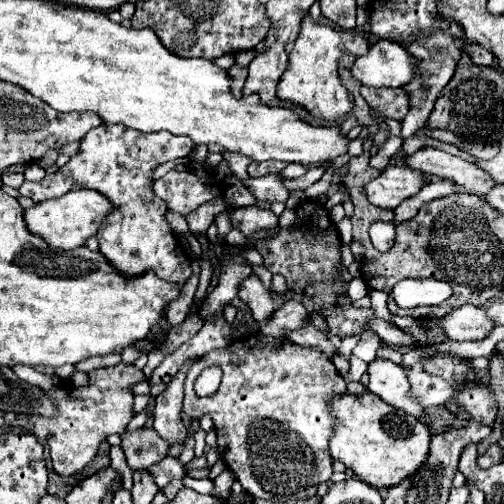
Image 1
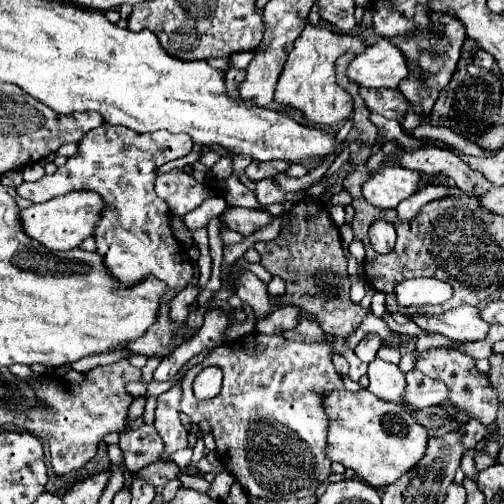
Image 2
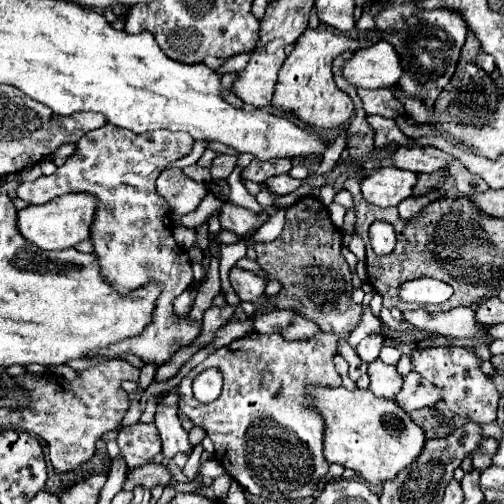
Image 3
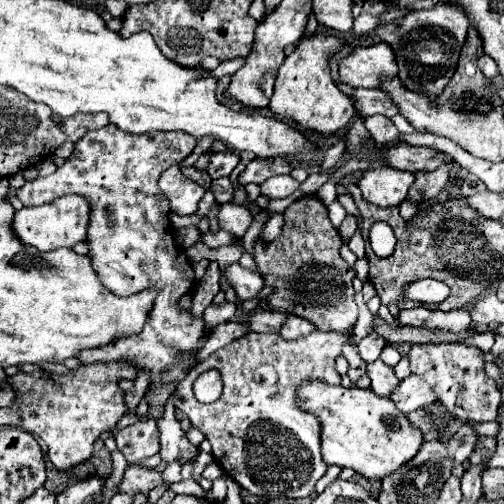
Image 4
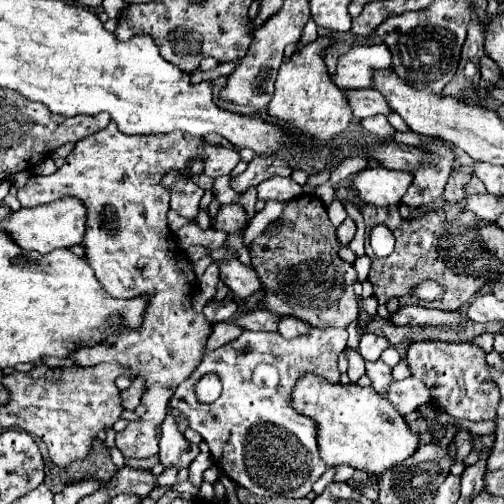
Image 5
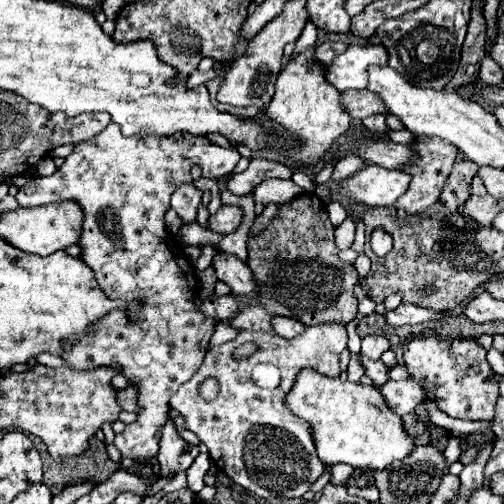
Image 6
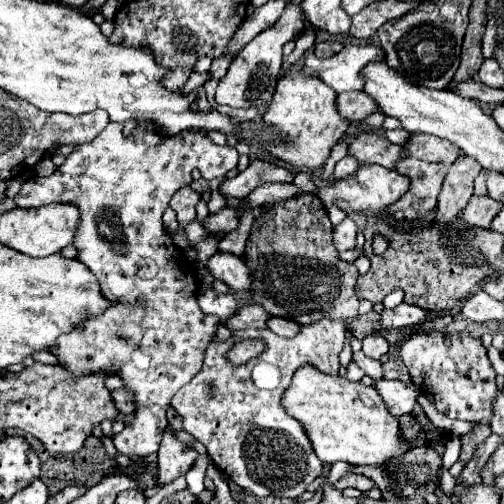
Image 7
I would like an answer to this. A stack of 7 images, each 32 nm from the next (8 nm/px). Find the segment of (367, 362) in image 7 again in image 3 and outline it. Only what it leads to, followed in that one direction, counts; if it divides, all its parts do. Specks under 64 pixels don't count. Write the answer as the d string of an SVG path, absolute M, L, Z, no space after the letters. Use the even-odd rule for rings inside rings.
M380 358L368 364L368 376L370 376L370 390L378 398L388 400L392 400L392 396L400 390L400 384L404 382L402 376L396 372L396 368L384 364Z

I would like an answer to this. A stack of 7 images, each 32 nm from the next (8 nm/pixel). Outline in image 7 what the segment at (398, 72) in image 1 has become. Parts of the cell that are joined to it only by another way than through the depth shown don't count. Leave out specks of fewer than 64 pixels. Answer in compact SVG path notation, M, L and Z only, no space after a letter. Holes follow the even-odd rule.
M344 46L332 58L320 60L314 56L314 50L306 50L304 54L304 76L320 78L334 92L356 92L362 90L364 80L360 80L360 68L370 64L372 60L384 60L384 52L378 46Z

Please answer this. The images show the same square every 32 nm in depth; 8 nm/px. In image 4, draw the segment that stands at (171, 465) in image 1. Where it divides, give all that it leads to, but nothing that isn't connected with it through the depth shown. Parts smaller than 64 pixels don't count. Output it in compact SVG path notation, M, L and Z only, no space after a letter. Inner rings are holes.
M126 466L122 482L118 484L118 492L126 492L126 494L144 492L144 494L148 494L152 488L156 488L160 484L162 484L162 476L154 468Z

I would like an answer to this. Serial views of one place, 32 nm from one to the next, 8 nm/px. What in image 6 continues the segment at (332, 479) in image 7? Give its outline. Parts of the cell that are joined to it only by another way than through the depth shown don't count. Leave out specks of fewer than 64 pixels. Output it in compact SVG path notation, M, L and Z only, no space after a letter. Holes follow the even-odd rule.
M338 463L331 467L331 473L330 483L339 485L354 473L354 468L345 463Z

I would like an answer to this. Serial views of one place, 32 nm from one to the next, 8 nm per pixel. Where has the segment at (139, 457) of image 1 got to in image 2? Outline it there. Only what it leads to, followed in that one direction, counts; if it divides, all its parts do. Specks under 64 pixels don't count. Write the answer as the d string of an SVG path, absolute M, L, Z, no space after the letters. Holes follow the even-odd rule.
M142 424L138 428L124 428L120 432L118 446L124 454L124 464L130 472L136 472L156 462L164 452L164 442L160 440L160 434L152 424Z

